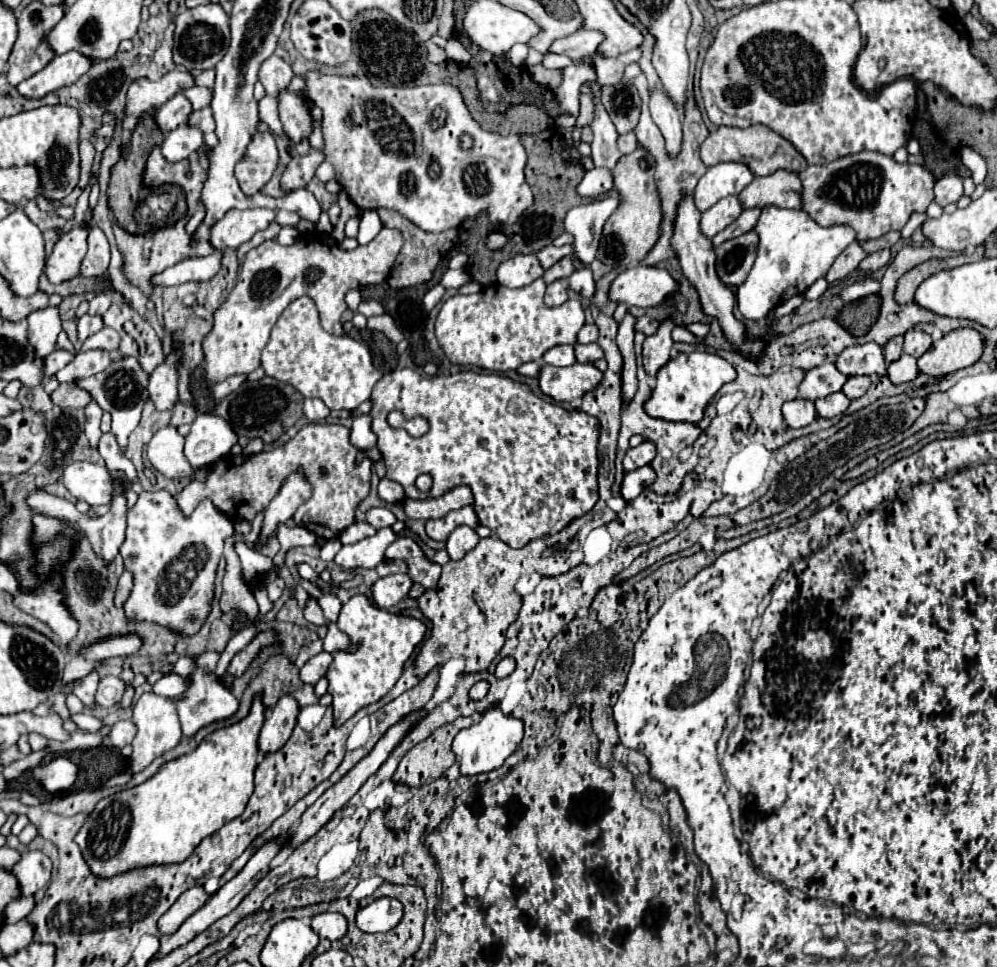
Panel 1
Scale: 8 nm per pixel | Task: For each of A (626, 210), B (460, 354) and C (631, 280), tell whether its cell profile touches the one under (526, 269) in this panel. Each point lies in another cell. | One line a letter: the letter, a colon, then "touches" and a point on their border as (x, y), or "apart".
A: apart
B: touches (518, 287)
C: apart

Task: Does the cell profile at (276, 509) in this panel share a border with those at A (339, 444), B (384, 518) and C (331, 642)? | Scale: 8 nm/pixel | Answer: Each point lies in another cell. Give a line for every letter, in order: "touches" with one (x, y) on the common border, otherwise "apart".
A: touches (285, 482)
B: apart
C: apart

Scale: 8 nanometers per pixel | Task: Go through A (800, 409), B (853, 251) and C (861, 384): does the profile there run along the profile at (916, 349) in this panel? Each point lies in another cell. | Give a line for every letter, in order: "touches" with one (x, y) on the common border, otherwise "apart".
A: apart
B: apart
C: apart

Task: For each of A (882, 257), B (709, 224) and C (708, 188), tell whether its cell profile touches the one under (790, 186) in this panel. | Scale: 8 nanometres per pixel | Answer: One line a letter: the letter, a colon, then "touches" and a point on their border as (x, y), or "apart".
A: apart
B: touches (739, 201)
C: touches (746, 185)

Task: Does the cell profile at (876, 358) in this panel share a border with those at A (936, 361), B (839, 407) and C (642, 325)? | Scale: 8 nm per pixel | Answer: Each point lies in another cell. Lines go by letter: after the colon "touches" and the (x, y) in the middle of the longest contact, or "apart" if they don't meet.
A: apart
B: apart
C: apart

